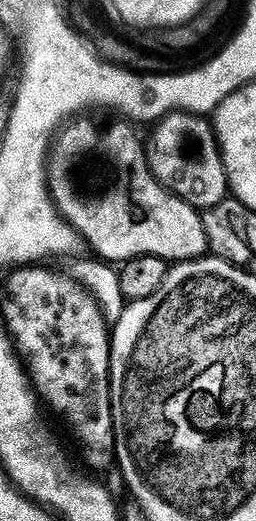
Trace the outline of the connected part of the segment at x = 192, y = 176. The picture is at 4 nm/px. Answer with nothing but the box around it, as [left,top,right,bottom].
[146,112,230,208]

